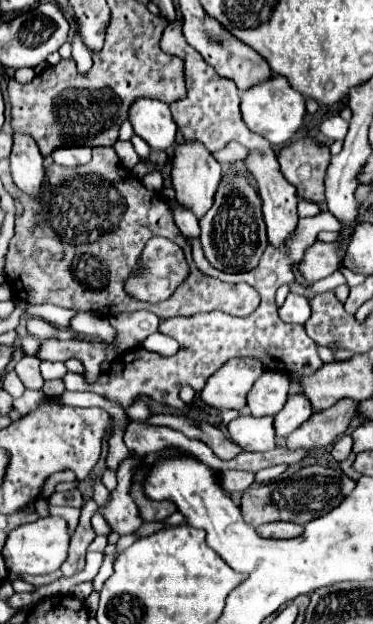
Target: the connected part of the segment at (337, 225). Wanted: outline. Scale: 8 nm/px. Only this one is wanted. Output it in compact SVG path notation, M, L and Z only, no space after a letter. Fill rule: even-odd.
M323 211L317 217L299 219L299 225L297 225L293 237L287 241L289 253L275 251L275 247L267 245L267 249L255 269L245 271L245 273L235 273L235 275L229 275L229 273L223 273L223 271L217 271L215 267L211 267L211 263L203 255L199 239L189 239L189 243L193 247L193 259L203 273L217 277L221 281L247 281L261 295L259 307L249 317L231 317L221 311L211 311L211 313L197 313L193 317L165 319L165 321L161 321L159 331L167 337L173 337L181 345L179 353L175 353L171 357L163 357L159 353L143 351L143 347L135 347L135 349L129 349L127 353L121 353L111 363L109 371L102 372L93 384L85 383L85 379L79 373L67 371L67 375L63 377L65 389L67 391L95 391L95 393L107 397L109 401L119 401L123 407L127 407L135 397L143 397L143 395L147 395L159 403L167 403L171 407L186 407L192 404L183 402L179 397L181 387L189 385L199 393L203 389L207 377L213 375L215 369L225 365L229 359L255 357L269 371L287 373L293 381L291 383L293 391L303 393L299 379L319 371L323 361L319 359L317 345L311 343L303 325L289 325L279 319L277 305L275 305L275 291L285 283L293 283L291 263L303 259L307 245L315 243L315 237L319 231L341 231L341 229L343 229L343 223L331 211Z

